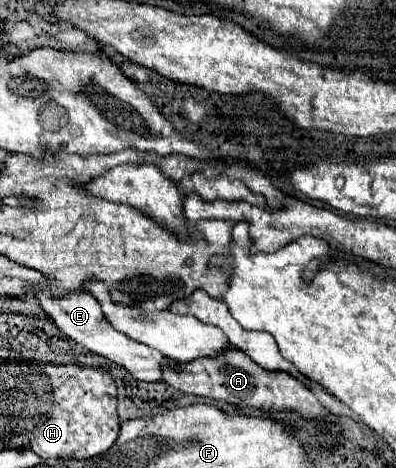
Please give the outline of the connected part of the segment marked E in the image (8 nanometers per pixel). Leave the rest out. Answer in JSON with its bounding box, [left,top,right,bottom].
[35,289,177,383]

